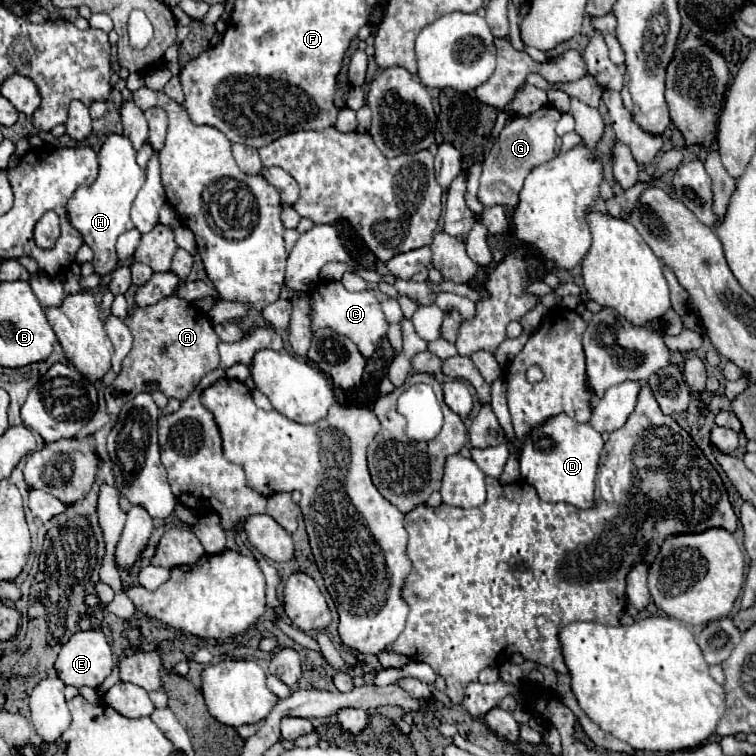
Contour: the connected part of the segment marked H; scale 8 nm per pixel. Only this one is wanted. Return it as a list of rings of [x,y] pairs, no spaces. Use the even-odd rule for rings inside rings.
[[[116,133],[108,135],[102,149],[98,151],[98,163],[100,163],[98,179],[90,187],[76,189],[66,209],[72,227],[84,237],[86,245],[94,251],[94,261],[92,261],[94,271],[100,275],[108,275],[118,267],[118,257],[114,249],[116,239],[124,231],[130,231],[134,227],[130,221],[130,207],[140,187],[146,181],[146,173],[144,169],[138,167],[136,149],[132,147],[126,135],[116,135]]]

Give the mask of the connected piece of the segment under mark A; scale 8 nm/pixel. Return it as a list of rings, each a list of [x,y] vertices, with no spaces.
[[[176,295],[164,297],[156,305],[134,309],[134,313],[126,319],[126,325],[134,335],[134,345],[122,363],[120,375],[106,389],[106,407],[110,415],[118,415],[122,405],[142,391],[162,391],[168,399],[176,397],[184,401],[204,375],[220,367],[220,339],[216,337],[206,313]]]

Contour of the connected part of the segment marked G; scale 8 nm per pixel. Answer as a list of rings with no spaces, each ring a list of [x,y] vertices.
[[[544,105],[542,109],[538,109],[536,113],[532,113],[530,117],[514,117],[510,121],[510,125],[506,125],[498,139],[494,141],[490,153],[484,159],[484,167],[482,167],[482,175],[480,175],[480,189],[478,189],[478,201],[484,207],[492,207],[492,205],[504,205],[504,207],[516,207],[516,195],[520,193],[526,175],[550,161],[556,155],[556,123],[560,119],[558,109],[554,109],[552,105]]]

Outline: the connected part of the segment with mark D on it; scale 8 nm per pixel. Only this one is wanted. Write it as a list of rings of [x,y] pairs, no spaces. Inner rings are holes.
[[[560,413],[546,419],[526,435],[522,441],[520,473],[530,485],[536,487],[544,501],[570,503],[578,509],[588,509],[594,503],[594,479],[602,447],[604,441],[596,429]]]

